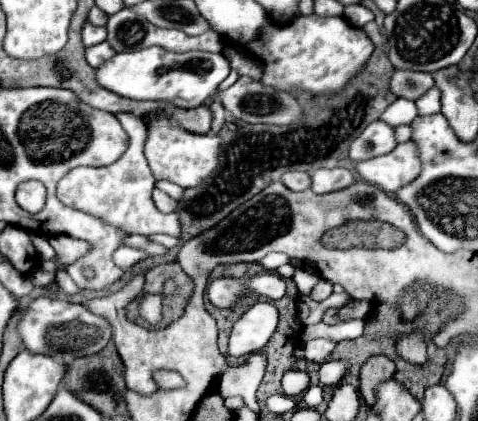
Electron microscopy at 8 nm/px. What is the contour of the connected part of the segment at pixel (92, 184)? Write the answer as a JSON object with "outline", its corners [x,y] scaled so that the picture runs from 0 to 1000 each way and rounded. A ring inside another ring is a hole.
{"outline":[[[245,273],[245,283],[253,287],[257,306],[274,325],[274,344],[270,344],[266,363],[228,397],[207,397],[207,401],[161,397],[161,401],[144,406],[119,439],[123,477],[132,477],[136,487],[144,487],[153,496],[178,501],[182,511],[203,511],[207,520],[236,530],[236,539],[253,544],[266,558],[291,553],[291,558],[308,563],[320,553],[345,553],[358,563],[374,563],[379,534],[374,534],[370,511],[341,511],[337,501],[328,501],[328,492],[320,487],[320,473],[316,473],[324,425],[320,425],[320,411],[299,368],[308,302],[299,297],[295,283],[287,283],[278,273]]]}

